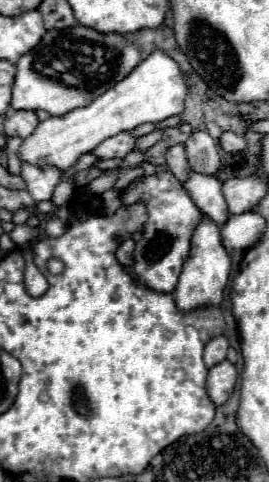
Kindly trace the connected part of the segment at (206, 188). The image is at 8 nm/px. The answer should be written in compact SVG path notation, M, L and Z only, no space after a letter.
M193 172L189 180L185 182L185 190L189 192L191 200L197 204L197 208L209 216L215 224L223 226L229 220L229 208L225 204L223 192L221 192L221 182L213 176L203 176Z

